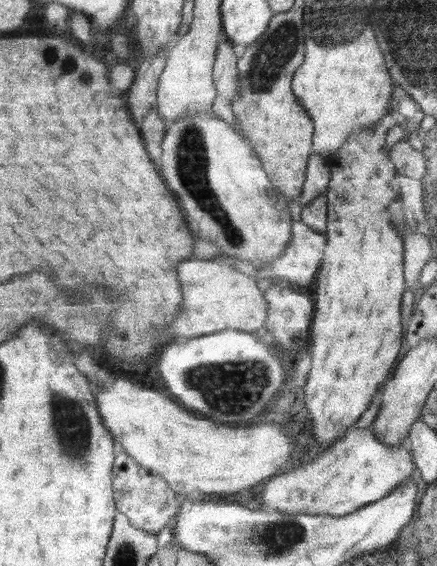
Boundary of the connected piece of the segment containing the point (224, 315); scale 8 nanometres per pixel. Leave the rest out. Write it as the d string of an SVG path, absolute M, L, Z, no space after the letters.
M183 261L179 263L179 279L183 283L183 309L172 321L169 331L175 337L197 337L212 335L226 330L240 330L255 333L261 327L266 328L270 303L266 291L257 287L257 279L243 275L238 268L217 261Z

